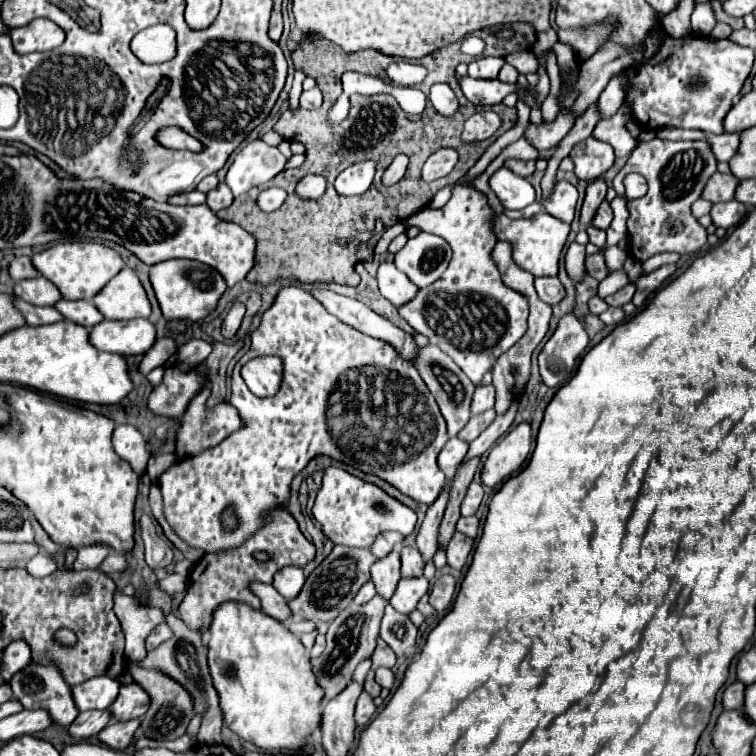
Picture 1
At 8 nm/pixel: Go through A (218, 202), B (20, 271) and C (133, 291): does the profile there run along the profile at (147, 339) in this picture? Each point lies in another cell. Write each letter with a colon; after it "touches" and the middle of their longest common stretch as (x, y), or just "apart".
A: apart
B: apart
C: touches (125, 319)

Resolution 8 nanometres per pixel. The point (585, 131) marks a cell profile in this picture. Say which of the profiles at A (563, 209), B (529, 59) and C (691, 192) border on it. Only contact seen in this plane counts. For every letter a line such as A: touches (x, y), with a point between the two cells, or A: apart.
A: touches (552, 188)
B: apart
C: apart

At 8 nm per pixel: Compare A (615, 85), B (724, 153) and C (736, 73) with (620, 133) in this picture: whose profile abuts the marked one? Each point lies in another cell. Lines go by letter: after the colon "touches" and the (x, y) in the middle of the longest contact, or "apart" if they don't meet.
A: touches (614, 113)
B: apart
C: touches (629, 109)

